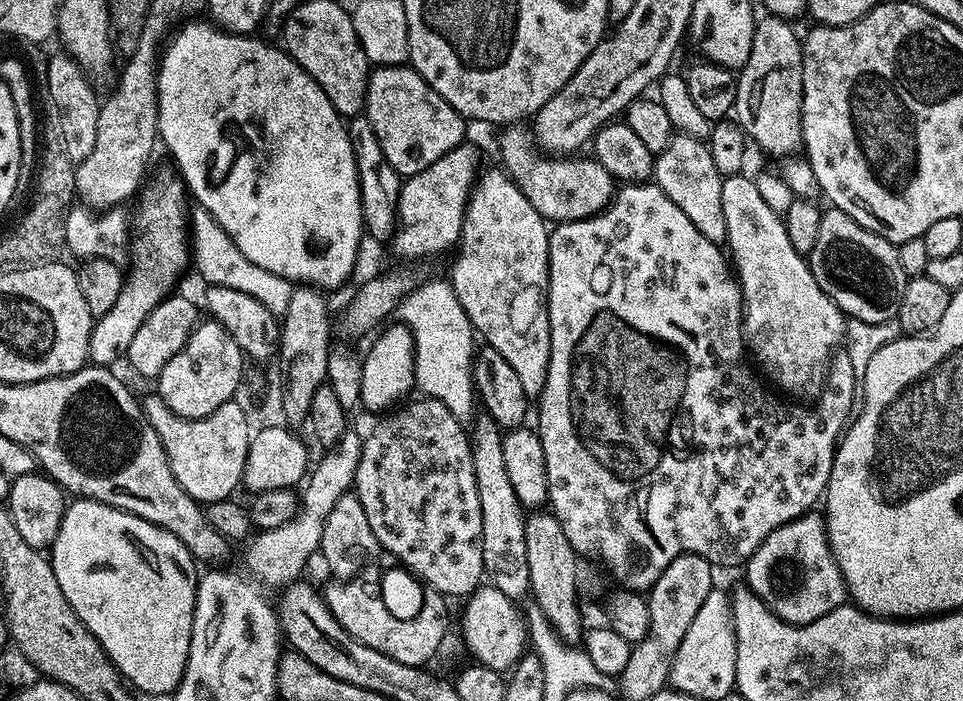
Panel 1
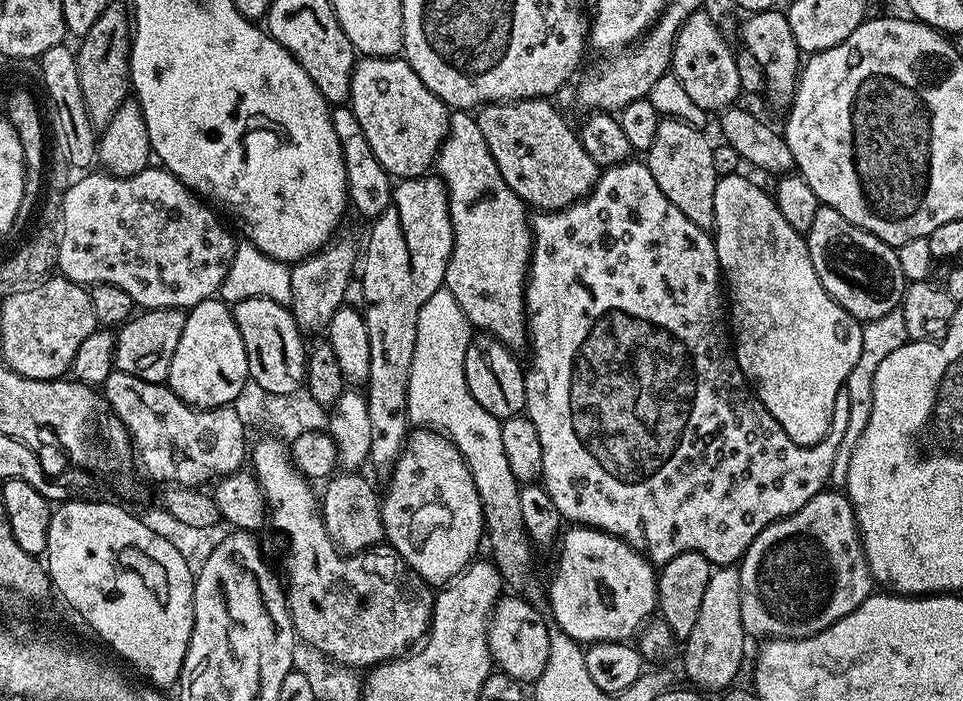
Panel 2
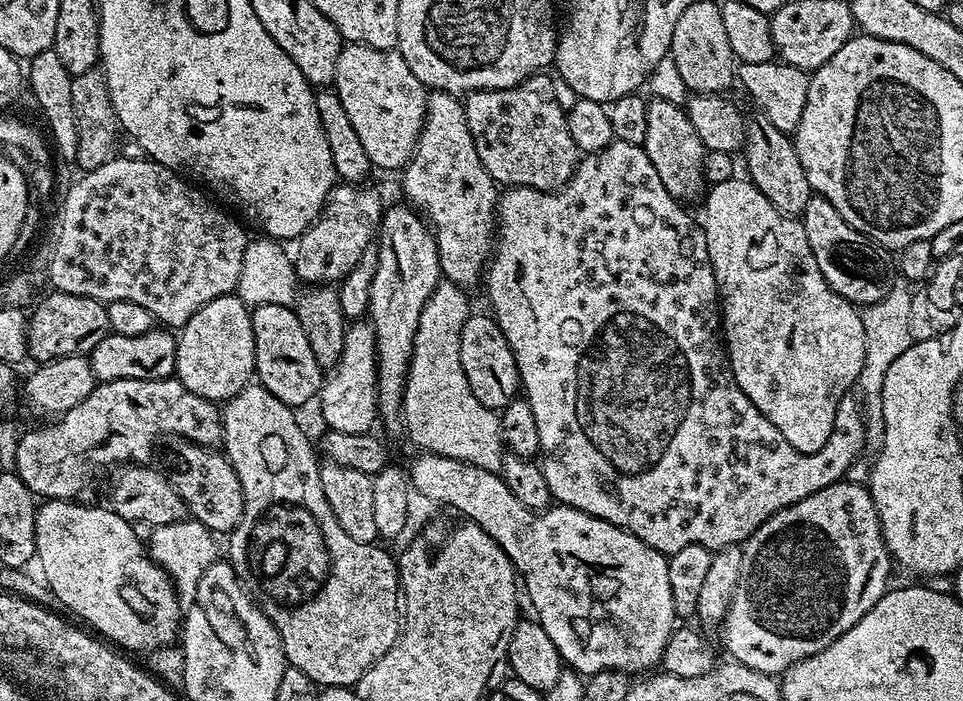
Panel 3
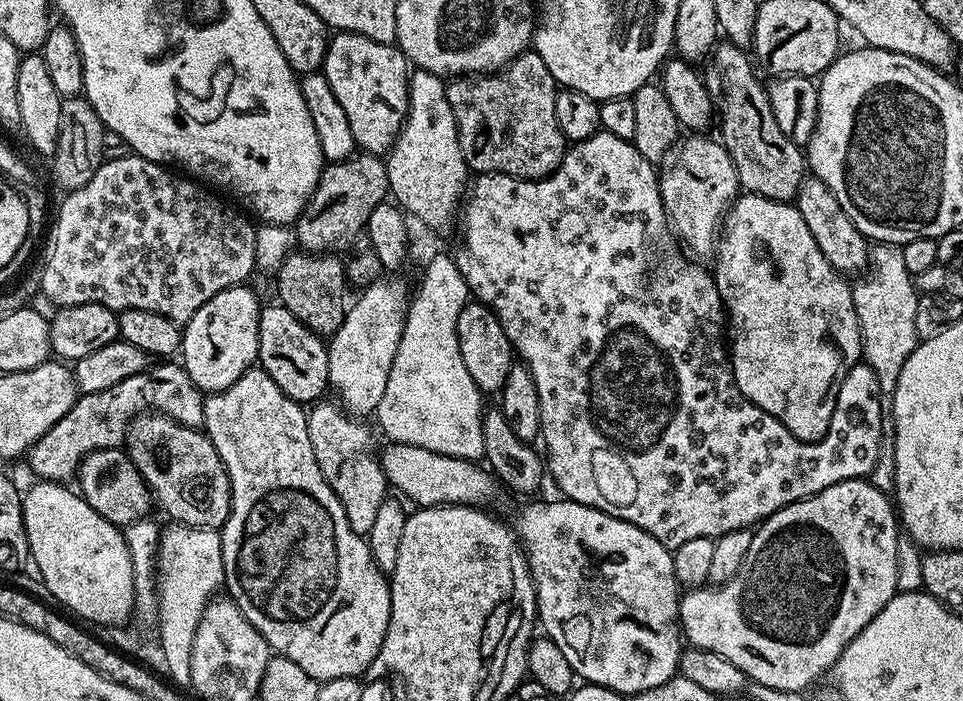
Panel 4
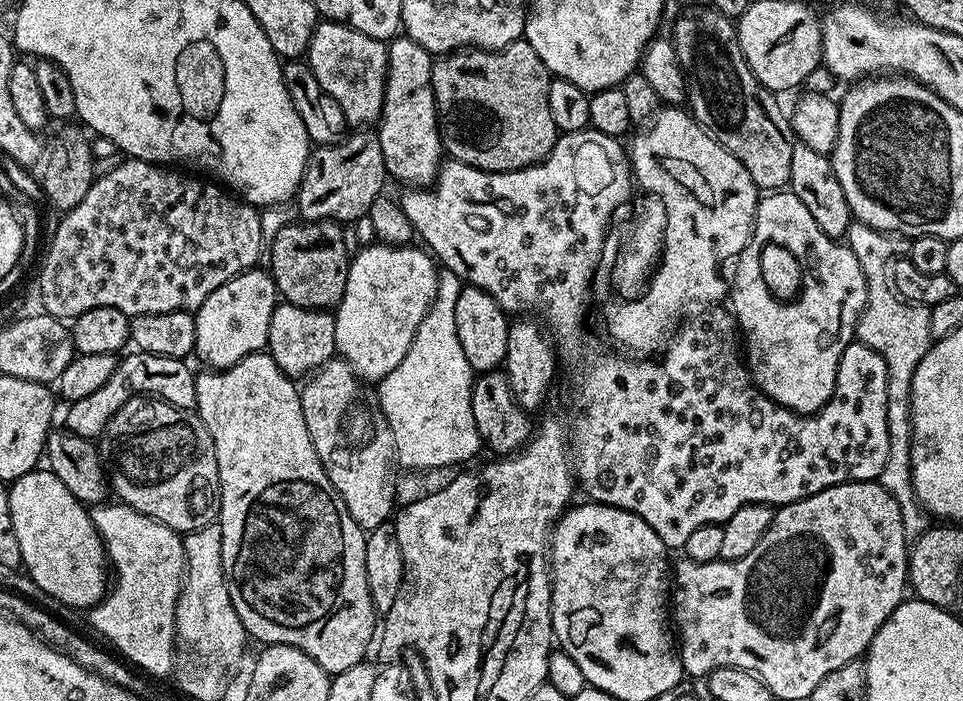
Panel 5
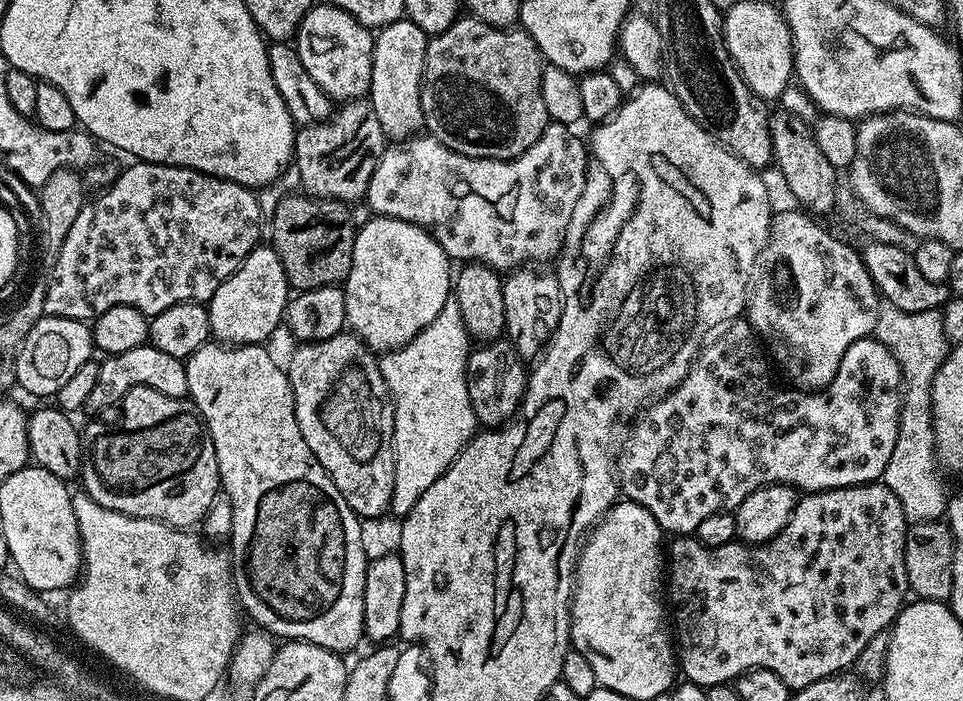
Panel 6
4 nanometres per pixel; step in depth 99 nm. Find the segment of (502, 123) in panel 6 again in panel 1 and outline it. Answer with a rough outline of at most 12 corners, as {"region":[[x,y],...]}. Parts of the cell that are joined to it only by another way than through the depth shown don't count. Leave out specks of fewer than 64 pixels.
{"region":[[524,126],[499,163],[545,221],[585,220],[618,184],[599,160],[538,154]]}

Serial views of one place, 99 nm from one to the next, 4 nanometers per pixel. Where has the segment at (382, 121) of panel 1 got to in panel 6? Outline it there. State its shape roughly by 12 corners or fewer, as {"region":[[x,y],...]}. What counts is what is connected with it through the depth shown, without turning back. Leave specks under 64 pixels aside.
{"region":[[313,3],[294,47],[336,102],[367,97],[374,36]]}

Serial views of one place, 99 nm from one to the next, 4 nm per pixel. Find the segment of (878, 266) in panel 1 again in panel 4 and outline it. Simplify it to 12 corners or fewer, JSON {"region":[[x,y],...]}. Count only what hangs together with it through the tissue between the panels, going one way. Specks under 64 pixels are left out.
{"region":[[805,175],[794,203],[826,262],[865,271],[870,244],[830,186]]}

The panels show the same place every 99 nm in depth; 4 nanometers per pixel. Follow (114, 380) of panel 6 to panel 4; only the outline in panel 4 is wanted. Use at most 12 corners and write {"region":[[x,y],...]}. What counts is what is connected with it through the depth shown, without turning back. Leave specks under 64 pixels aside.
{"region":[[156,362],[83,394],[26,454],[68,482],[120,448],[145,409],[203,429],[206,396],[183,363]]}

